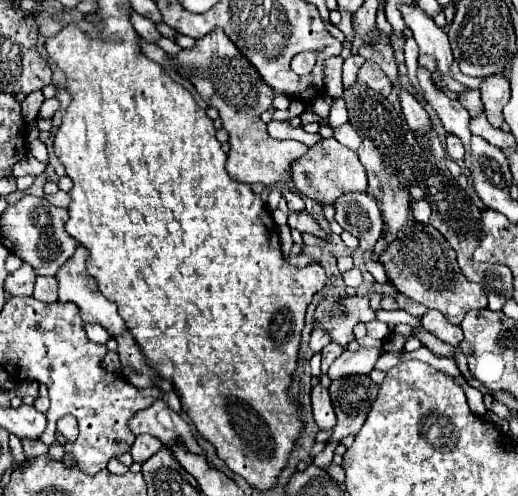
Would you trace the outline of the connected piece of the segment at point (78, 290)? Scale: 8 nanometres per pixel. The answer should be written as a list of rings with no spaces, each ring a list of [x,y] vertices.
[[[77,246],[75,254],[65,262],[65,266],[59,270],[59,274],[55,276],[57,278],[57,284],[59,284],[59,302],[63,300],[71,300],[73,304],[79,306],[81,310],[81,318],[83,322],[91,322],[91,324],[101,324],[109,336],[119,336],[119,334],[125,334],[127,332],[127,326],[125,326],[125,320],[119,316],[117,312],[117,306],[113,302],[109,302],[97,288],[97,282],[93,276],[89,276],[87,268],[85,268],[85,260],[87,260],[87,250],[83,246]]]

